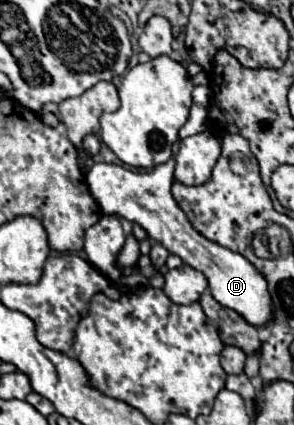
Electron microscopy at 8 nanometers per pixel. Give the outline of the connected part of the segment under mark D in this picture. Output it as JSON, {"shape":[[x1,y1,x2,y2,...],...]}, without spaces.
{"shape":[[174,159,160,167,154,167,148,173,132,173,120,165,94,163,86,173,86,183,92,197,106,215,118,215,126,221,138,223,152,241,164,245,172,255,178,255,184,263,200,271,208,279,208,289,212,297,220,305,240,311,240,315,244,315,244,319,248,319,248,323,256,327,268,323,272,319,272,305,268,299,266,279,254,269,254,265,246,257,204,239,188,223,188,217,178,207,170,191,174,181,172,173]]}

